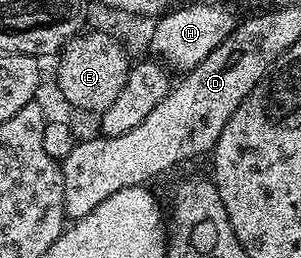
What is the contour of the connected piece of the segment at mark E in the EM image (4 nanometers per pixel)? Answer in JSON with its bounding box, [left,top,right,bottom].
[56,31,130,115]

